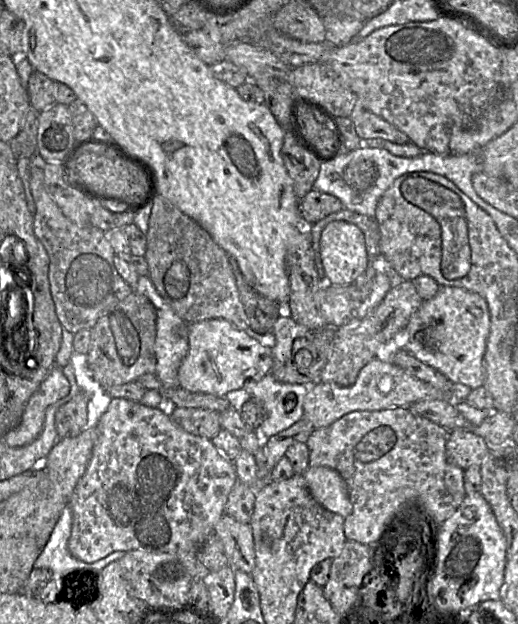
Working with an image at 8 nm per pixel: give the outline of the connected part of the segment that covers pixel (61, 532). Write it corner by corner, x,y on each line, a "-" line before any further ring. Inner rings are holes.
67,505
63,509
48,542
34,564
35,568
48,569
52,574
52,579
65,580
71,573
80,574
70,577
68,582
75,581
71,585
72,587
68,587
69,590
76,586
75,583
81,584
81,580
84,580
85,575
91,575
89,572
92,567
99,567
110,560
119,560
127,552
115,551
98,561
92,563
83,562
75,558
68,549
71,531
72,509
-
62,572
65,572
65,574
61,574

